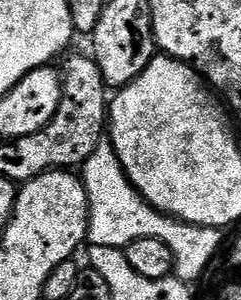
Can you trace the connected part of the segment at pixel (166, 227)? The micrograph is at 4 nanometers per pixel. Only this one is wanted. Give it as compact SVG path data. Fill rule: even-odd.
M110 141L99 142L93 148L93 156L82 164L81 177L87 193L87 242L91 246L126 248L133 240L161 240L175 257L174 277L188 284L195 284L213 266L215 253L223 248L224 238L210 234L211 226L193 228L187 222L154 210L127 179Z

